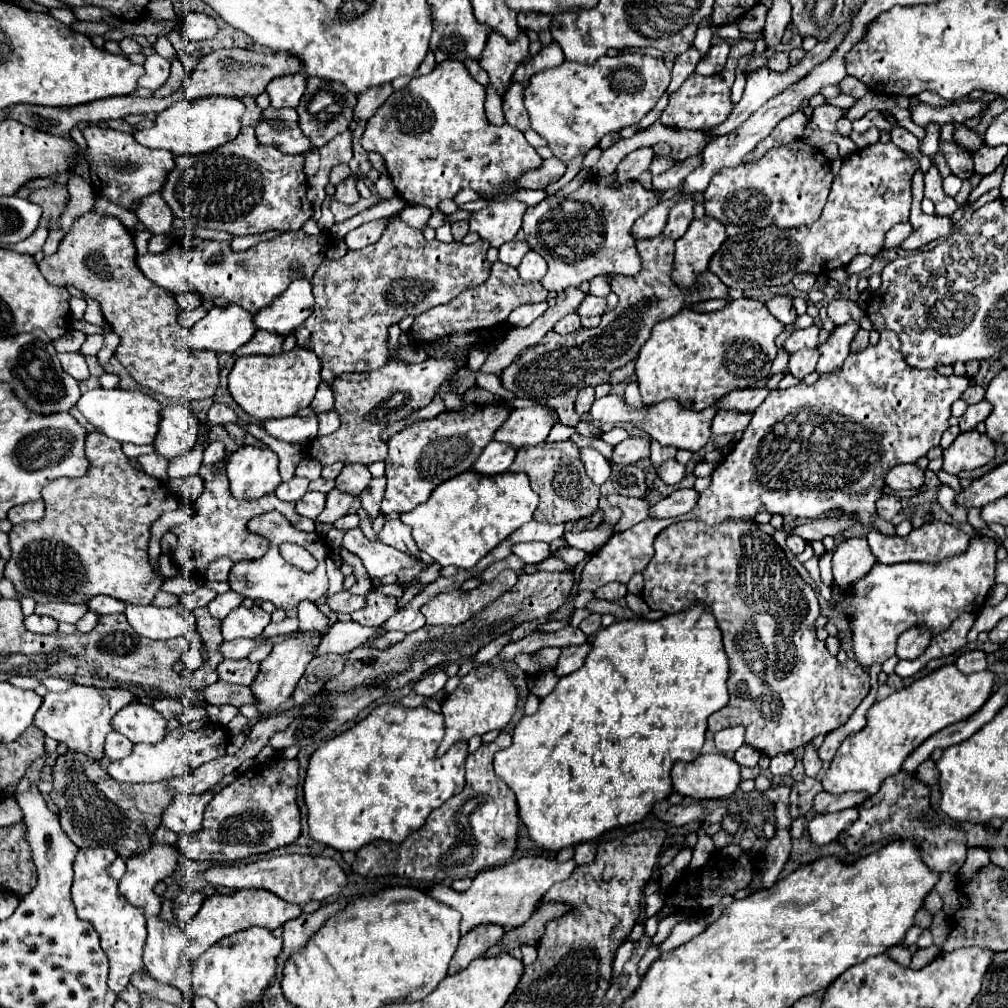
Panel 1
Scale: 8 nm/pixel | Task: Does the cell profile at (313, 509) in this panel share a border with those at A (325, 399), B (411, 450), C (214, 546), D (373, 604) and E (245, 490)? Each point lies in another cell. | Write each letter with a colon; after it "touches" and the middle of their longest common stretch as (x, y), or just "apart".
A: apart
B: apart
C: touches (300, 514)
D: apart
E: apart

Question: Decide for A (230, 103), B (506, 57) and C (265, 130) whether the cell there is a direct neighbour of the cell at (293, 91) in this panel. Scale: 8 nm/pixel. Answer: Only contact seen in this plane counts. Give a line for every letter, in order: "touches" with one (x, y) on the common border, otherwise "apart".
A: apart
B: apart
C: touches (282, 107)

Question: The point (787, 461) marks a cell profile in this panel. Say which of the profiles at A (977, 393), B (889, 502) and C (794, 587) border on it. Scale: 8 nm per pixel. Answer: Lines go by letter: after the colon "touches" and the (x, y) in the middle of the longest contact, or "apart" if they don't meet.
A: touches (965, 389)
B: touches (875, 503)
C: touches (724, 522)

